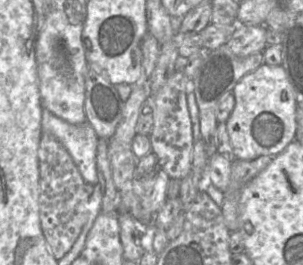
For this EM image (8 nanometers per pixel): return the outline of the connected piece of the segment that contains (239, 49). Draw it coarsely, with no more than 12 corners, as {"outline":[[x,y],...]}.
{"outline":[[236,23],[227,48],[245,57],[267,46],[266,26]]}

